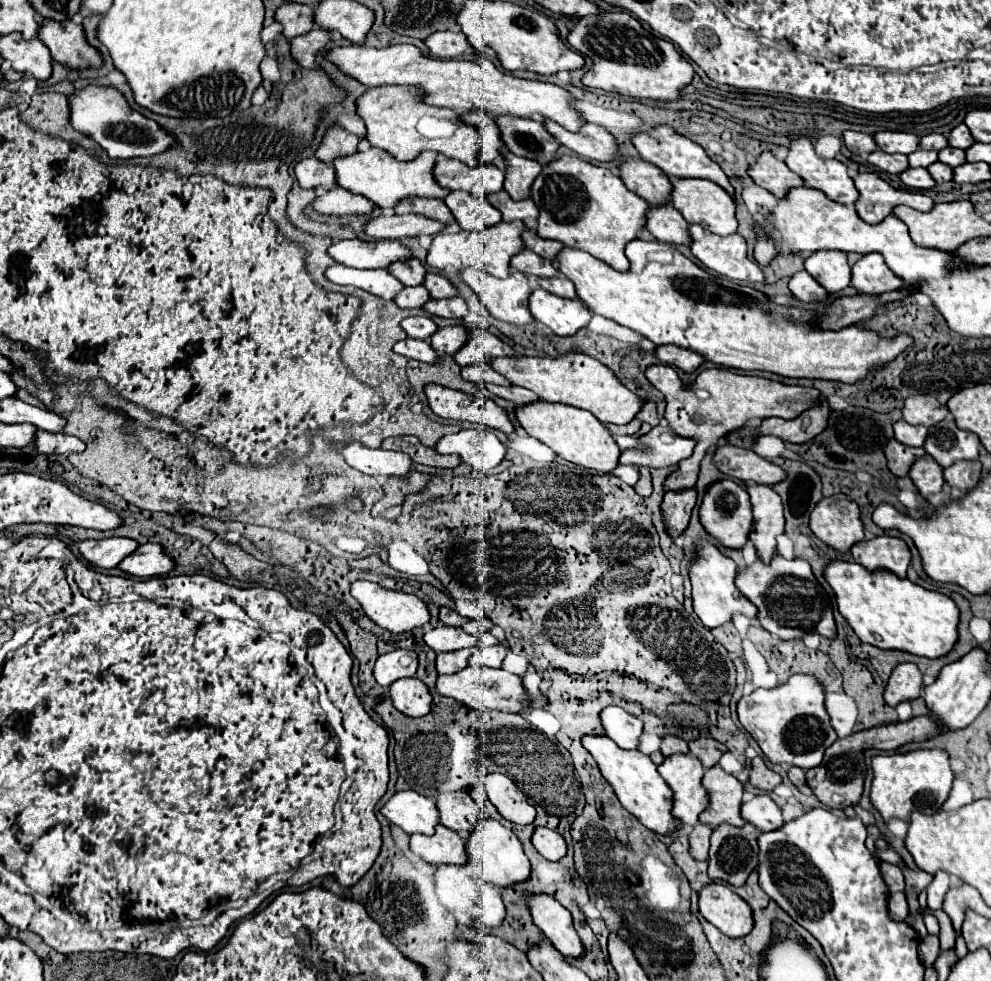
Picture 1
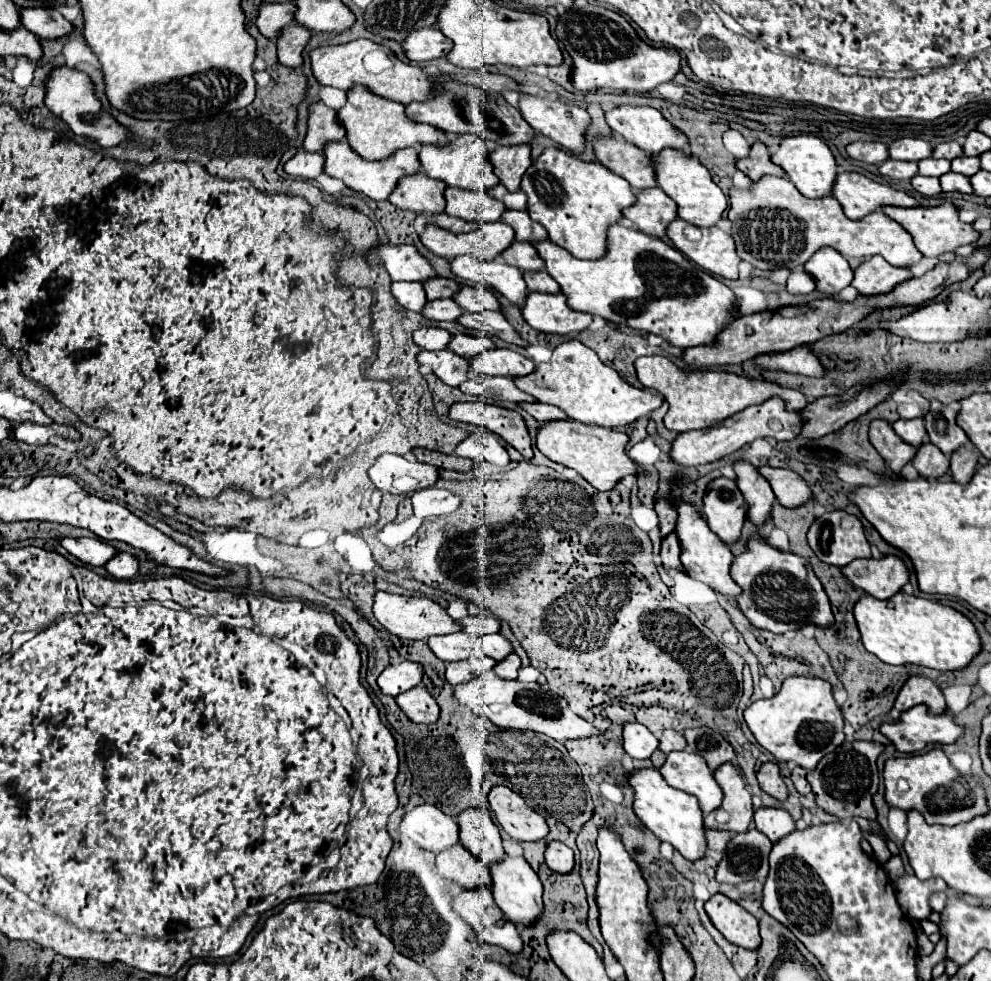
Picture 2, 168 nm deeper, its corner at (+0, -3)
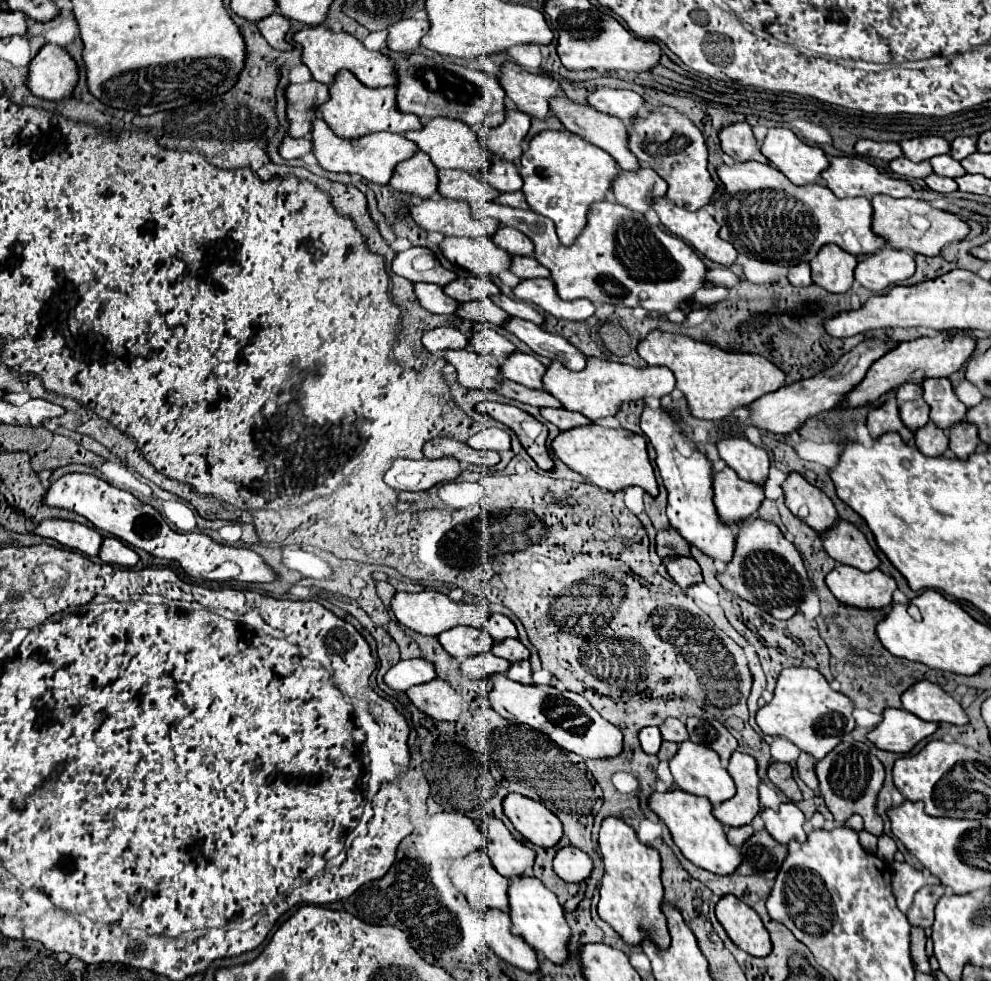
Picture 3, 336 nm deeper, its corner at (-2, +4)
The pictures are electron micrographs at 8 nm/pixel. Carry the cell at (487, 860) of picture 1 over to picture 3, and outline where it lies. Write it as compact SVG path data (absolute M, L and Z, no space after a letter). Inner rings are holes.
M521 875L509 879L509 915L511 915L511 931L515 935L521 935L533 949L541 951L549 961L553 963L565 961L571 931L557 897L537 877Z

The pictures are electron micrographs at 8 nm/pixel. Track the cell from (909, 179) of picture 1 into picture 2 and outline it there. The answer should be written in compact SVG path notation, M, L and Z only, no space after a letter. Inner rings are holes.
M915 176L911 180L911 186L921 192L923 196L937 196L941 194L941 186L939 186L939 178L925 178L925 176Z

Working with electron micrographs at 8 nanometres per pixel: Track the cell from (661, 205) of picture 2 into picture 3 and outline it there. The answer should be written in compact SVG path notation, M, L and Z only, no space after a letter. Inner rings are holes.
M641 167L639 171L619 171L613 181L613 195L619 205L625 205L631 211L647 213L653 209L655 197L667 195L667 183L657 177L657 173L649 167Z

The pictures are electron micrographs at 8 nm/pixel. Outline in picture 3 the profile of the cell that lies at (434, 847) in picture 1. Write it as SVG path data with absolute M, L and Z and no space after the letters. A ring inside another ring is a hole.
M473 851L459 857L449 867L449 877L453 885L467 897L473 911L485 913L485 909L507 911L507 883L501 877L487 853Z

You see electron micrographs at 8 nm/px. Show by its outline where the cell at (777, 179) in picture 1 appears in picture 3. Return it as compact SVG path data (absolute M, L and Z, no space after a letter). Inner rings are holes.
M745 121L723 127L719 133L719 139L721 139L721 149L737 163L745 163L745 161L769 163L769 159L763 157L761 153L761 147L753 135L753 129Z

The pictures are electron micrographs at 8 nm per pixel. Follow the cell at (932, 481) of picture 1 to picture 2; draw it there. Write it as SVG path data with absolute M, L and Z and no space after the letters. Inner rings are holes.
M925 442L915 458L913 458L913 466L917 468L917 472L927 478L927 480L937 480L941 478L947 470L949 470L949 458L939 452L939 448L935 448L935 444L931 442Z

